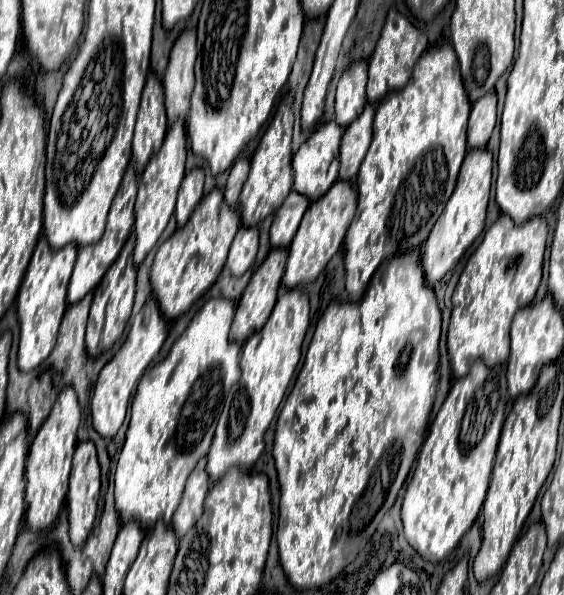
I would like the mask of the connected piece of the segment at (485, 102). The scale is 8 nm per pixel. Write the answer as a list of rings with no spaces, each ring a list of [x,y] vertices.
[[[488,92],[478,102],[472,104],[472,114],[468,122],[468,146],[486,148],[494,126],[496,126],[496,92]]]

